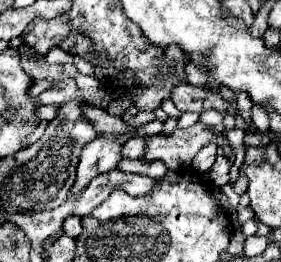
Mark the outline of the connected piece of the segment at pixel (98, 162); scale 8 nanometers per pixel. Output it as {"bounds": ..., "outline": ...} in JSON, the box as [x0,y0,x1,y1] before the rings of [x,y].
{"bounds":[68,135,124,199],"outline":[[[102,135],[102,137],[96,137],[94,141],[90,141],[82,149],[76,183],[74,183],[74,189],[70,191],[68,199],[78,197],[78,191],[82,191],[96,175],[116,169],[122,159],[124,159],[122,145],[116,141],[116,135]]]}

